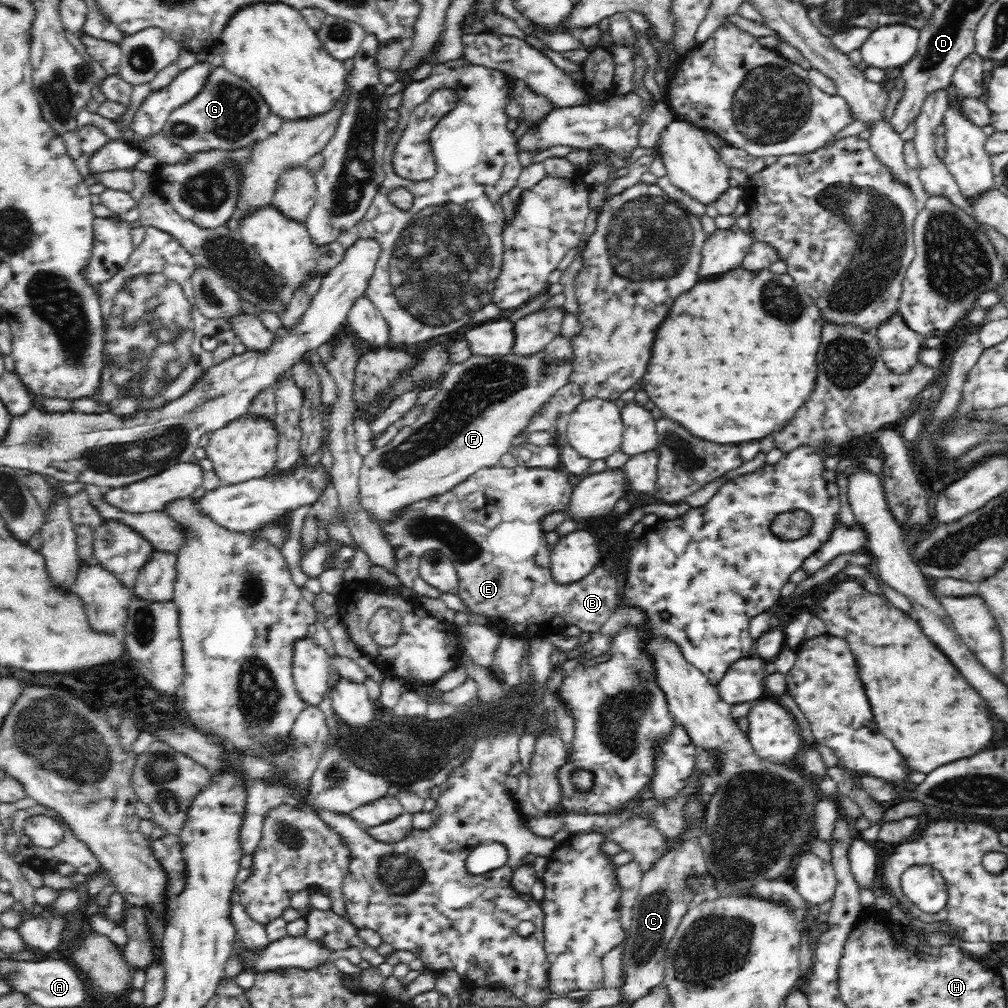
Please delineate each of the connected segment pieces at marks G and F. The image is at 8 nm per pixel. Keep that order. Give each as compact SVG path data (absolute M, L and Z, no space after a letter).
M224 66L211 67L202 91L186 105L174 110L162 129L165 138L190 153L210 150L242 150L267 138L266 117L270 108L246 80L230 73Z
M558 335L544 346L541 352L522 356L472 355L468 360L452 363L442 380L436 384L438 392L422 407L415 422L404 426L384 446L375 447L363 457L359 476L359 491L363 507L379 523L392 520L404 506L444 494L459 482L470 478L480 469L499 466L500 458L509 452L516 436L524 434L542 405L569 383L574 372L574 348L571 340Z

